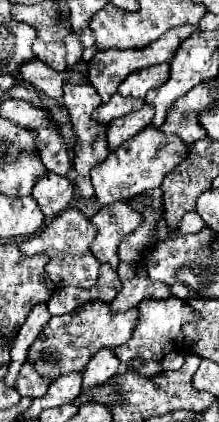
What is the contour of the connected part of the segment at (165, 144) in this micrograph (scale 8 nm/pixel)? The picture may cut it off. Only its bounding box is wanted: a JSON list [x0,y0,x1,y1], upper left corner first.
[91,128,189,206]

